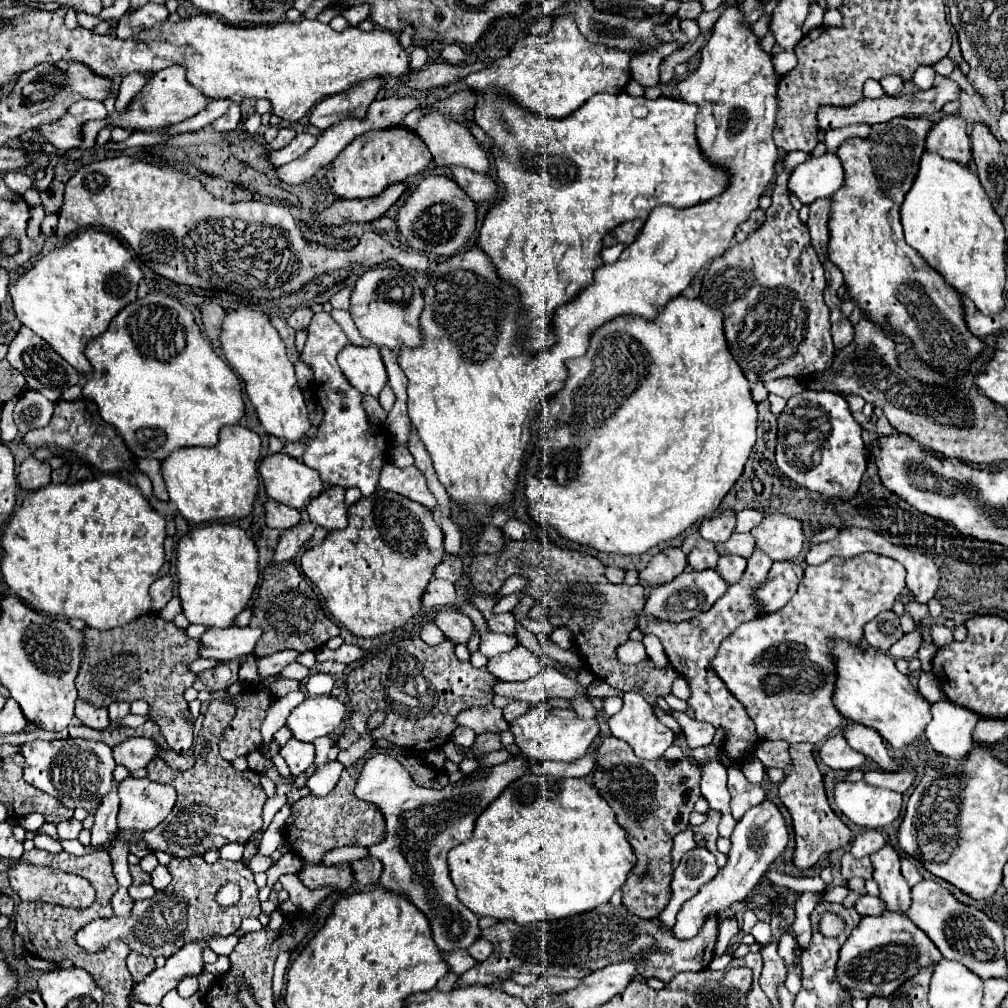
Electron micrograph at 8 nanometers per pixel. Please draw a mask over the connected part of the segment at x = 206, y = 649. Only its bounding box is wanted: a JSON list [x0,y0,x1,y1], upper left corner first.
[200,627,262,661]

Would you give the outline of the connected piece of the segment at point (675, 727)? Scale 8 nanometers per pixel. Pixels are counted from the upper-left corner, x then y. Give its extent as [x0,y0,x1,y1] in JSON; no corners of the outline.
[652,705,682,735]

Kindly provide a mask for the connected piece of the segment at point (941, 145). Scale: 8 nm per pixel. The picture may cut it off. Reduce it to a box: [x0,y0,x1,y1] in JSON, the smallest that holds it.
[926,115,972,167]

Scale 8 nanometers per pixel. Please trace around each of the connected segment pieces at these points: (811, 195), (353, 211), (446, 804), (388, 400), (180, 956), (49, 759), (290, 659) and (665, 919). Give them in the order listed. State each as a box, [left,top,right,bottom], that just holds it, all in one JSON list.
[[788,153,844,205],[318,183,408,227],[356,753,530,953],[378,385,396,411],[130,935,218,1005],[20,739,114,809],[258,651,300,679],[656,847,718,929]]

